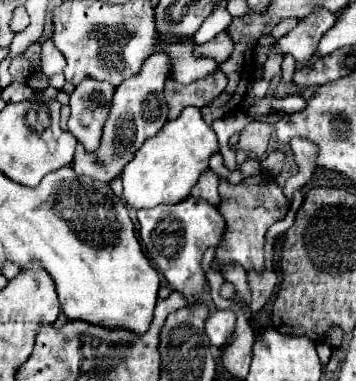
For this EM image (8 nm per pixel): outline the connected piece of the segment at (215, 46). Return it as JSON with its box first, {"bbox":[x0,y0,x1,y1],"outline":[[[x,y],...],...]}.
{"bbox":[195,32,233,66],"outline":[[[227,32],[217,34],[213,40],[209,40],[207,44],[197,44],[195,46],[195,56],[203,56],[203,58],[213,58],[217,62],[217,66],[221,66],[233,52],[233,40]]]}

